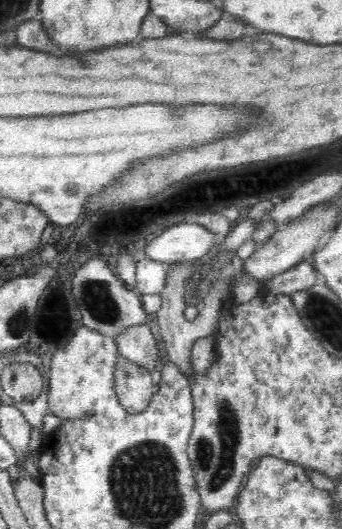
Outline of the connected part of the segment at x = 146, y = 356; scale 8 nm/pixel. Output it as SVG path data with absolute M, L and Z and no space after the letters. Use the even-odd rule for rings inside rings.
M147 324L129 326L115 336L119 354L145 370L161 369L157 365L157 339Z

